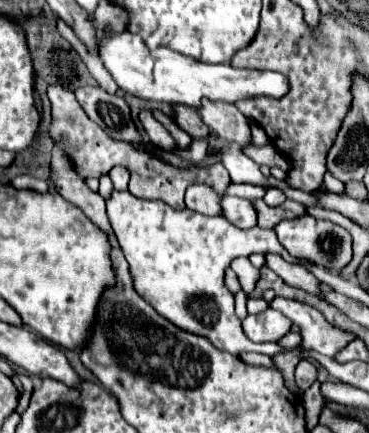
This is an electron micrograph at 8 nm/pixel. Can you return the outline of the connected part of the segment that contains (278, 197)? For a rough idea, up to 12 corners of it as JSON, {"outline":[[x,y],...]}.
{"outline":[[269,187],[267,205],[281,205],[287,197],[279,187]]}

